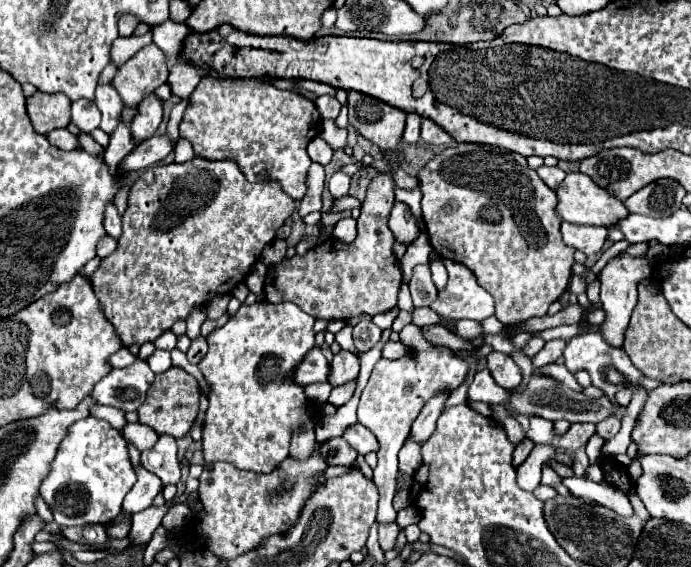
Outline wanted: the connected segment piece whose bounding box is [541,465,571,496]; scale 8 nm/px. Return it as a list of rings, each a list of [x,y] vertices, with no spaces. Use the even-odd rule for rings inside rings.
[[[544,465],[542,467],[541,479],[541,484],[553,484],[553,488],[557,488],[559,494],[563,494],[563,496],[571,496],[571,492],[561,484],[561,476],[557,476],[549,466]]]

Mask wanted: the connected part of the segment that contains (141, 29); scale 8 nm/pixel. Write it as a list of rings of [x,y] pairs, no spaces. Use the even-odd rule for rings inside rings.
[[[137,24],[137,28],[135,28],[135,32],[133,32],[135,36],[121,37],[119,36],[113,42],[113,54],[111,54],[111,58],[113,58],[113,62],[115,64],[123,64],[127,58],[131,58],[133,54],[137,54],[143,46],[147,46],[149,42],[151,42],[151,38],[153,38],[153,28],[149,28],[147,24]],[[149,30],[149,32],[147,32]],[[147,32],[147,34],[145,34]],[[143,34],[143,36],[141,36]]]

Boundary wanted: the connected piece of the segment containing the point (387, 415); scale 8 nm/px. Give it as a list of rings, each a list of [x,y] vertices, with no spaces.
[[[437,346],[431,352],[417,352],[411,350],[407,352],[407,356],[399,358],[399,360],[379,360],[371,372],[371,378],[361,394],[359,400],[359,410],[357,410],[357,418],[363,426],[367,426],[379,440],[379,464],[373,470],[373,480],[375,484],[379,484],[377,488],[381,490],[381,498],[379,498],[379,510],[377,510],[377,524],[387,524],[387,522],[395,522],[397,512],[391,506],[391,500],[397,492],[397,454],[407,438],[407,434],[411,432],[411,424],[413,420],[419,416],[421,408],[425,406],[425,402],[449,388],[455,390],[467,376],[467,362],[463,362],[461,358],[453,356],[453,352],[449,348]]]

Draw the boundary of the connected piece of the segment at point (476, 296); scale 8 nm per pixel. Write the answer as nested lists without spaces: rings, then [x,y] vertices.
[[[445,260],[445,268],[449,272],[449,282],[431,308],[449,320],[485,320],[493,316],[493,296],[477,284],[475,276],[463,264],[453,260]]]

